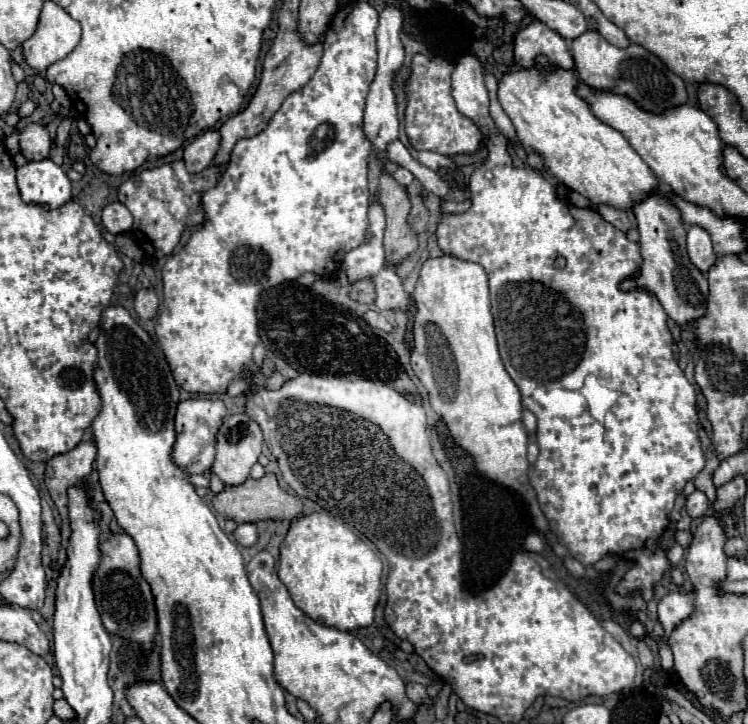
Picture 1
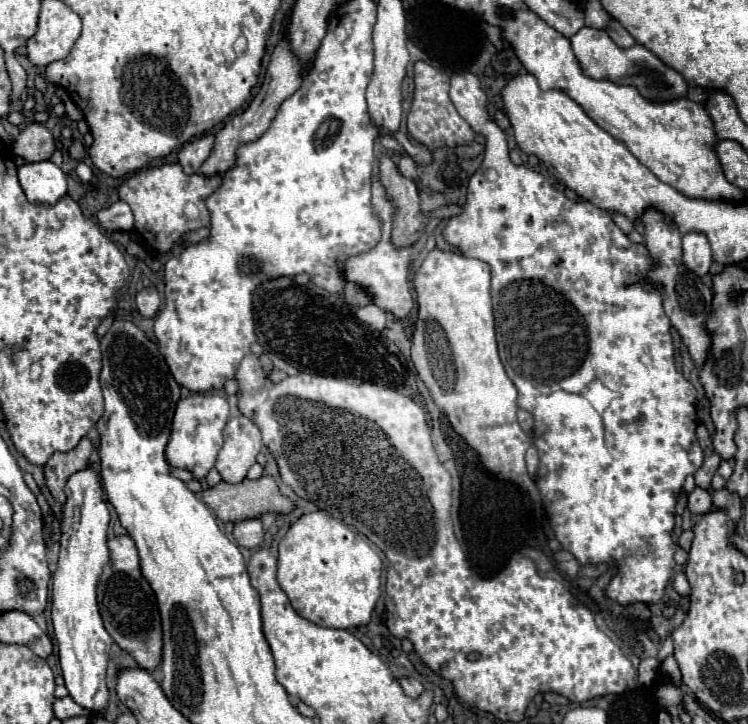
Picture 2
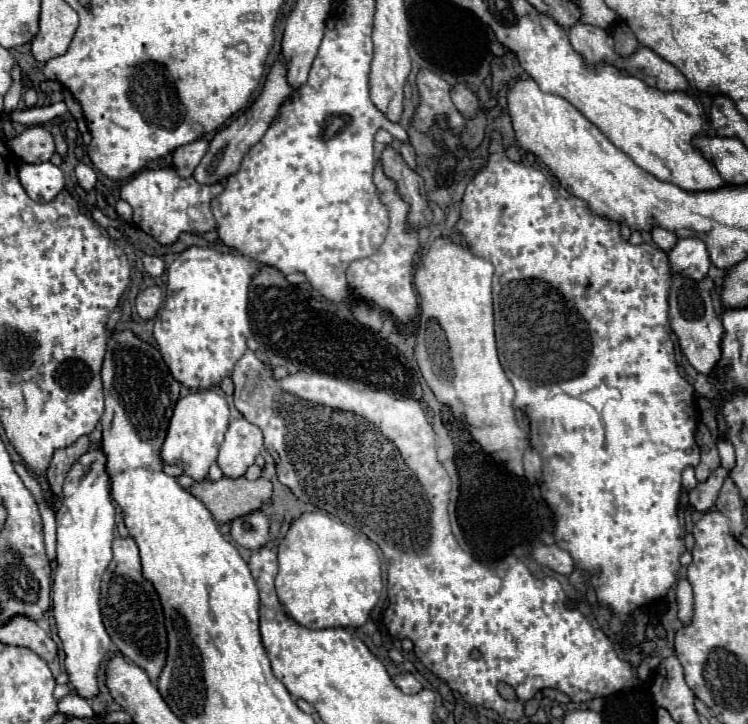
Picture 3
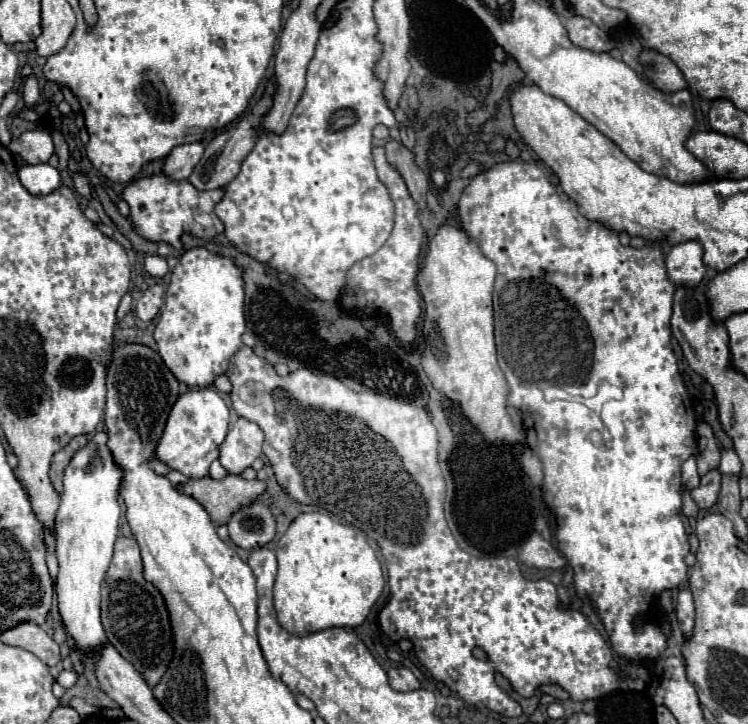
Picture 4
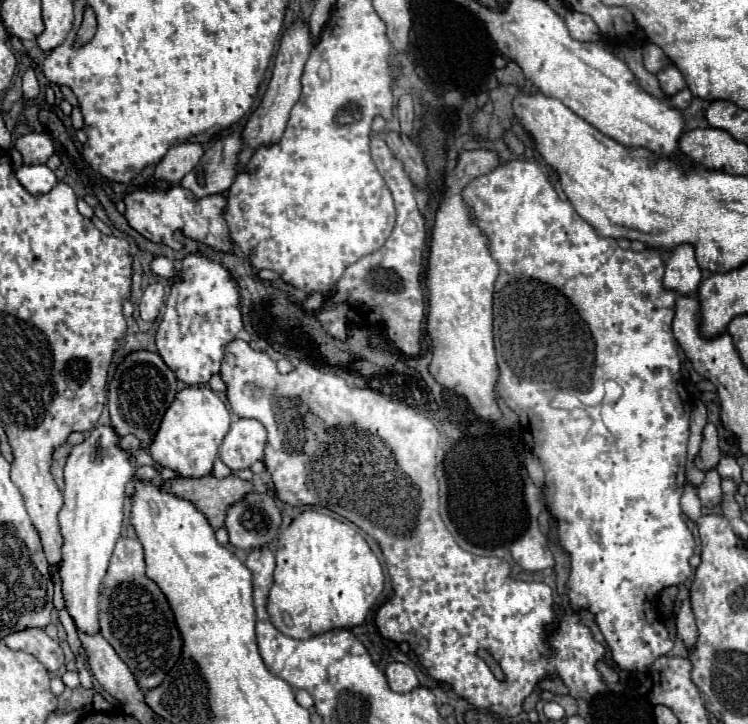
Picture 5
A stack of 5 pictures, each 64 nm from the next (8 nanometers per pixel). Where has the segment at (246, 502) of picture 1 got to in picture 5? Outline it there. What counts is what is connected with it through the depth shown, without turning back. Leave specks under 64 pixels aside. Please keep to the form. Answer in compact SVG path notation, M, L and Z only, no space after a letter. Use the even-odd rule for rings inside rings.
M230 474L228 478L176 478L170 482L164 482L164 488L172 494L190 500L212 524L212 528L224 526L226 520L226 508L240 502L248 492L252 492L252 482L240 480L238 476Z

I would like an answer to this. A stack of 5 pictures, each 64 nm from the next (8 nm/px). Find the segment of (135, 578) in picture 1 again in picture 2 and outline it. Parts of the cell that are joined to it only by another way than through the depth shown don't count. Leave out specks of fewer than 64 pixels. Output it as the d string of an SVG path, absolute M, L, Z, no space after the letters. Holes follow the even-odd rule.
M116 536L108 540L108 550L110 560L98 582L98 606L104 628L120 648L128 650L144 670L152 672L162 658L162 628L154 592L140 574L138 550L130 536Z

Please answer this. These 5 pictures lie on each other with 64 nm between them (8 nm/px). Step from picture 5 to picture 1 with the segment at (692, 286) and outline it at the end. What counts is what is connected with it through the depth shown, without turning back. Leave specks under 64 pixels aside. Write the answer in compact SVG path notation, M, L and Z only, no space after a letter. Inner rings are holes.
M690 226L686 242L688 242L688 256L694 262L694 266L706 272L716 262L716 252L710 234L700 226Z

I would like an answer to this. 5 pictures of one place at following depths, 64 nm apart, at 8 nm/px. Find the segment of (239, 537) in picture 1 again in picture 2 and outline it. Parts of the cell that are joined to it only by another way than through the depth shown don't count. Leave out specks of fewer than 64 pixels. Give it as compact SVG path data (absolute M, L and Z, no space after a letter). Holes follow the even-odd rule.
M244 520L244 522L238 522L234 526L234 538L238 542L238 546L244 546L244 548L256 548L262 544L262 538L264 538L264 532L262 532L262 524L260 520Z

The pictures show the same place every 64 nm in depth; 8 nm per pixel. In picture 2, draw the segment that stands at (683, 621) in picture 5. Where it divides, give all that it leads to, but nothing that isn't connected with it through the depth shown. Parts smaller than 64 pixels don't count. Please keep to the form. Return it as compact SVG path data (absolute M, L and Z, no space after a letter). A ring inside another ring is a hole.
M676 572L676 574L674 574L672 584L674 584L674 588L676 588L676 592L678 592L680 596L688 596L690 584L688 584L688 580L686 580L686 576L684 576L682 572Z

